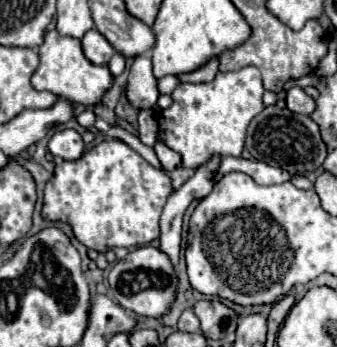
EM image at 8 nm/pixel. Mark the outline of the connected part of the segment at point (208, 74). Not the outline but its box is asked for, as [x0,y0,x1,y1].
[178,57,218,83]

